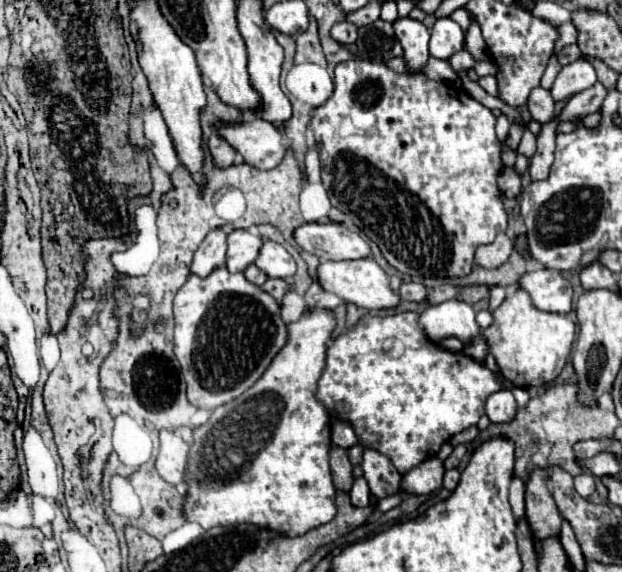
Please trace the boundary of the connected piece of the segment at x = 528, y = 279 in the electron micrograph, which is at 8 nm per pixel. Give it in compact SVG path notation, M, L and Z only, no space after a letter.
M539 269L523 273L517 283L523 291L529 293L537 309L561 315L567 315L571 311L573 289L571 283L563 277L563 273L553 269Z

